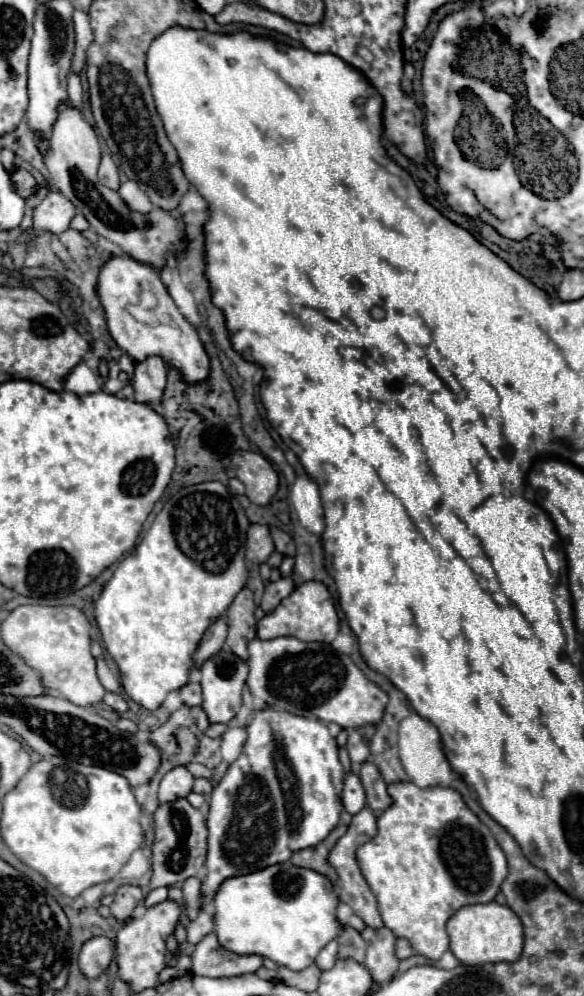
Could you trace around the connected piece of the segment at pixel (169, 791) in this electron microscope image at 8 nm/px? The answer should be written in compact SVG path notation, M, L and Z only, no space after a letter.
M184 766L172 768L160 782L160 790L158 790L160 804L186 798L192 792L192 786L194 786L194 776Z

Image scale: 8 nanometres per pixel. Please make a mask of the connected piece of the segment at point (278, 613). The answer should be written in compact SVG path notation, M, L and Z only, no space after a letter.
M314 580L300 584L288 598L280 602L280 606L272 614L266 614L256 626L258 638L262 640L270 640L278 636L294 636L294 638L302 638L304 642L326 642L326 644L330 644L336 638L338 630L340 624L338 624L334 600L328 588L322 582L314 582Z

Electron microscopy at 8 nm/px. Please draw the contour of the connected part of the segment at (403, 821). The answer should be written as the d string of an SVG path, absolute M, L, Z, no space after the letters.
M394 782L388 784L388 794L392 804L378 816L378 834L356 850L356 860L378 900L384 926L398 938L410 940L416 954L438 960L448 950L446 920L466 904L494 900L500 884L508 876L506 856L488 826L466 806L458 790L444 786L418 788L414 782Z

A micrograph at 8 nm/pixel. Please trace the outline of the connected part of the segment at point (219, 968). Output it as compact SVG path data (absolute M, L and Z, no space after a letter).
M214 932L204 936L192 952L192 972L198 976L210 976L210 978L240 976L256 972L260 966L262 966L262 956L234 954L216 942Z

